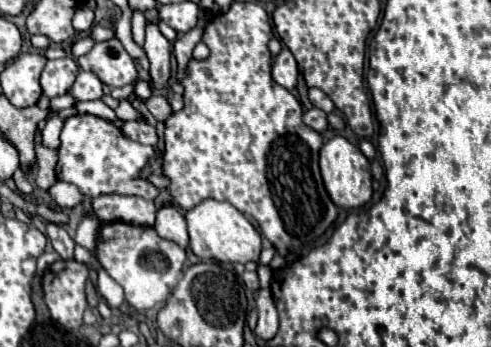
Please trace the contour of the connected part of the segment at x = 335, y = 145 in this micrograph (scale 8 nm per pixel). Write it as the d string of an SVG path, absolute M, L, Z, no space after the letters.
M335 136L323 144L321 156L319 156L319 166L321 166L321 176L325 182L325 188L331 196L331 200L335 202L335 206L339 206L339 208L361 208L371 200L373 188L371 188L369 160L363 156L363 152L357 146L353 146L343 136Z

